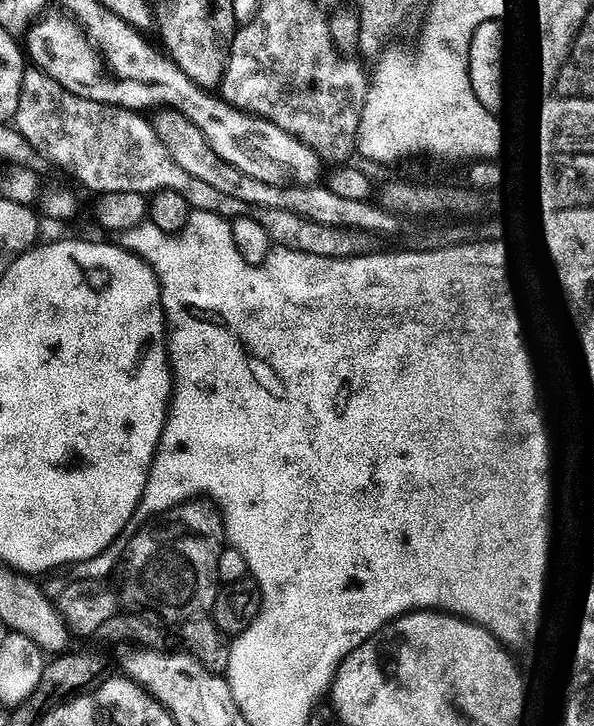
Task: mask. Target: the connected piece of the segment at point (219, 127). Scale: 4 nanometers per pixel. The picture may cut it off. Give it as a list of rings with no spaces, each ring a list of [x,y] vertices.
[[[164,55],[160,64],[172,68],[172,76],[164,76],[168,68],[160,68],[160,96],[164,96],[163,107],[181,113],[192,125],[197,126],[207,145],[222,158],[250,178],[270,185],[283,185],[297,182],[305,186],[315,183],[315,176],[320,172],[319,153],[302,143],[278,126],[226,103],[219,95],[199,88],[192,79],[184,74],[180,67]]]

